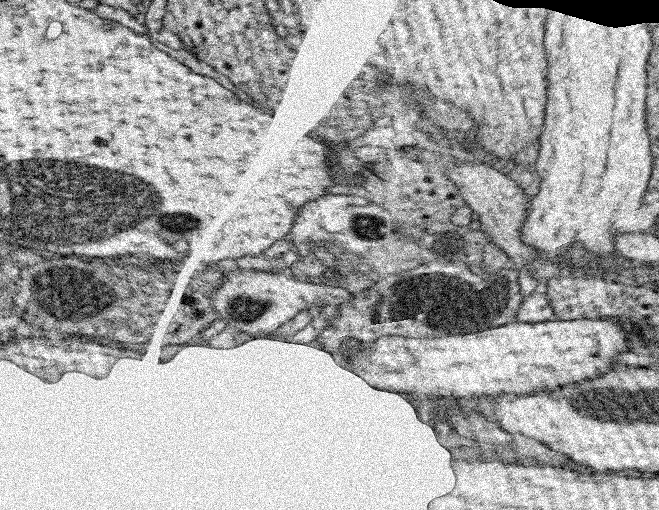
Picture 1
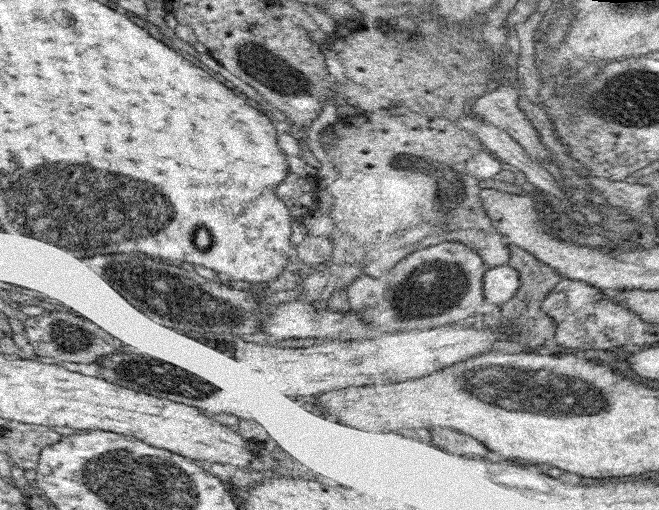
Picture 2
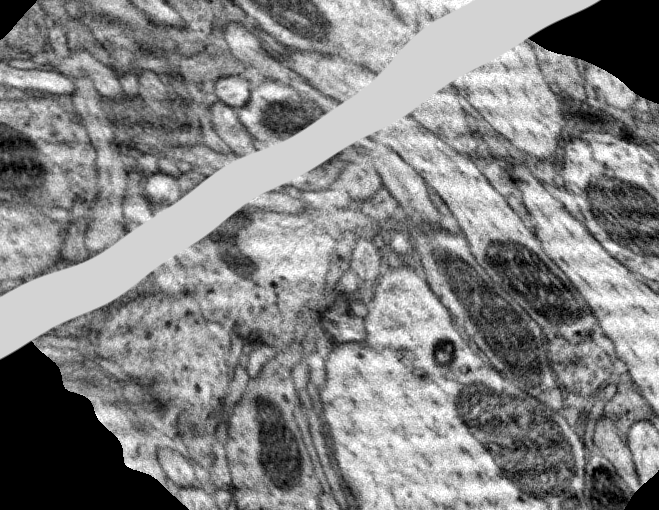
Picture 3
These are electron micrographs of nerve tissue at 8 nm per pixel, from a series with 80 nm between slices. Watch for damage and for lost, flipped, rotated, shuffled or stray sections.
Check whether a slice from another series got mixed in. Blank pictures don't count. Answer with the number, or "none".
none

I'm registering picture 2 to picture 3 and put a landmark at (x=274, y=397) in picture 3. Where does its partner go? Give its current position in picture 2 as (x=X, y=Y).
(x=291, y=95)

